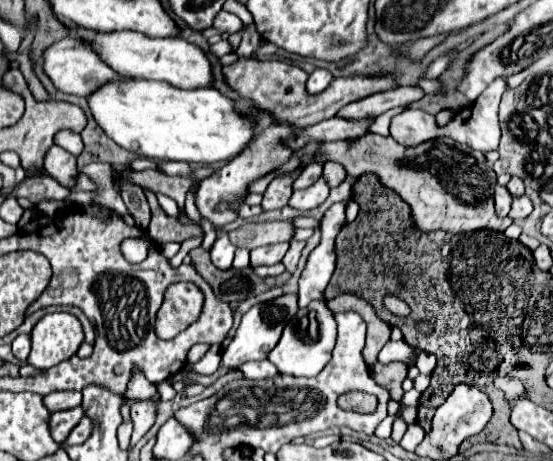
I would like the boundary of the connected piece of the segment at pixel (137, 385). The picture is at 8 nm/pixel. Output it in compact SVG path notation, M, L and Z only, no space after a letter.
M138 368L133 370L133 378L125 390L125 398L141 398L141 400L157 400L157 388L149 384Z

